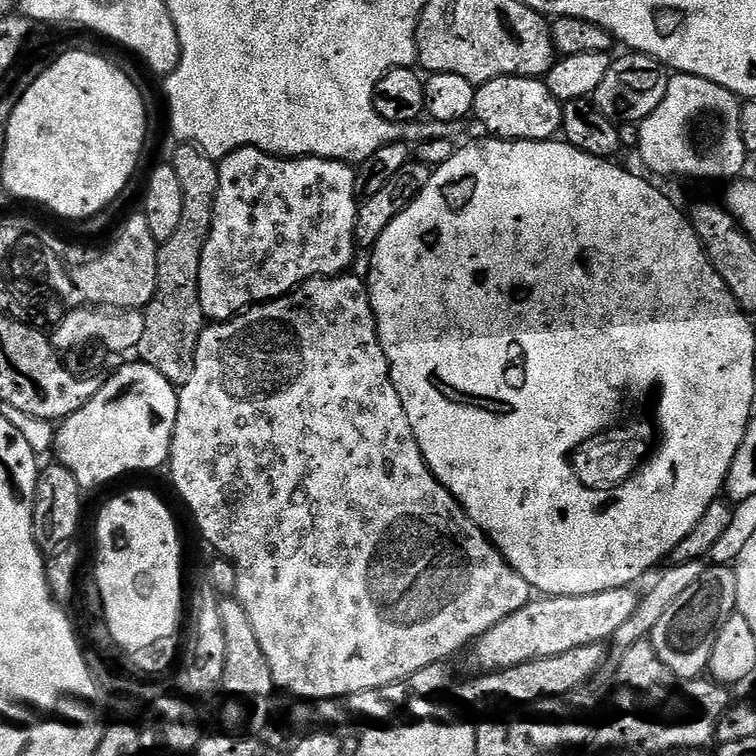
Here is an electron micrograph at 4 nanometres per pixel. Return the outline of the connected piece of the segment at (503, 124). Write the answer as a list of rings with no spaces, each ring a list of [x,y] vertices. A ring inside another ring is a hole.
[[[503,76],[479,85],[472,116],[497,140],[551,140],[562,129],[564,105],[550,94],[547,83],[535,76]]]

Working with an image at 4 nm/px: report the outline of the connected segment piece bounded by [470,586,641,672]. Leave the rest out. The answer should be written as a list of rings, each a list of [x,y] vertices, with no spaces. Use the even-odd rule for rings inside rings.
[[[629,586],[602,590],[598,594],[533,598],[522,610],[483,632],[471,645],[470,653],[480,672],[497,672],[534,658],[554,658],[554,654],[566,654],[566,650],[575,650],[578,646],[604,644],[634,614],[641,598],[636,590]]]

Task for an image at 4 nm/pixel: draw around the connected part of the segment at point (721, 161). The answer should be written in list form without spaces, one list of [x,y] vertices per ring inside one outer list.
[[[676,74],[666,86],[666,98],[658,102],[658,110],[639,121],[640,146],[638,155],[652,172],[660,176],[689,176],[692,180],[724,180],[731,182],[745,175],[744,167],[750,160],[746,142],[742,138],[741,97],[735,96],[726,86],[706,78]]]

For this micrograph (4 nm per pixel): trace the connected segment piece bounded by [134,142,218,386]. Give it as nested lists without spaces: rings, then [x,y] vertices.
[[[180,142],[175,146],[177,148],[172,152],[170,163],[182,185],[182,218],[178,222],[178,231],[159,245],[156,293],[147,308],[143,309],[146,330],[134,352],[140,355],[137,356],[139,363],[154,366],[162,378],[183,386],[190,382],[190,374],[194,374],[198,338],[206,327],[200,301],[200,267],[202,250],[210,238],[214,198],[218,194],[218,164],[196,144]]]

